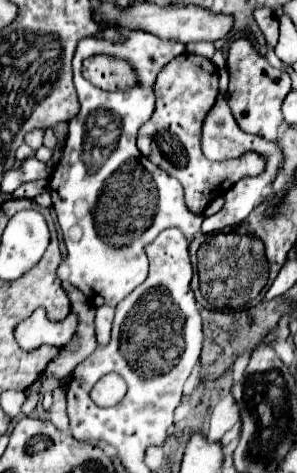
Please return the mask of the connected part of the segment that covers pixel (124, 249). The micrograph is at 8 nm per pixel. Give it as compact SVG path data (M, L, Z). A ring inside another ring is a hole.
M101 22L101 30L107 30L107 28L117 30L119 36L121 36L121 40L107 40L107 38L103 38L101 34L95 34L95 36L89 36L89 38L81 38L81 42L77 44L77 50L75 50L75 56L73 56L73 84L75 84L77 98L79 98L81 108L79 108L79 114L77 114L75 118L69 120L69 138L67 138L67 144L65 144L63 158L61 158L57 170L53 172L53 176L49 178L49 192L51 192L51 200L53 200L53 210L55 210L55 214L57 214L57 222L59 222L59 226L61 226L63 240L65 240L65 246L67 246L67 258L63 258L63 262L59 264L57 276L59 276L61 280L67 280L67 282L71 282L73 286L77 286L77 288L91 300L93 306L101 306L101 304L117 306L131 290L135 290L137 284L141 284L141 282L147 278L147 254L145 254L145 246L147 246L149 242L153 242L153 238L157 238L157 234L159 234L161 230L165 230L165 228L169 228L169 226L177 226L177 228L183 230L183 234L187 236L187 240L193 240L195 236L201 234L201 222L203 222L203 214L193 214L191 210L187 210L187 206L185 206L185 202L183 202L183 186L181 186L175 178L171 178L165 170L161 170L161 168L157 168L155 164L151 164L151 162L137 150L137 146L135 146L135 136L137 136L139 126L145 124L145 122L151 118L153 108L155 108L153 82L155 82L157 74L159 74L159 72L163 70L163 66L169 64L173 58L185 54L187 48L185 48L185 44L181 44L181 42L161 40L161 38L157 38L155 34L145 34L145 32L141 32L141 30L125 30L123 26L109 26L109 22ZM93 54L121 56L123 60L127 60L129 64L133 64L133 68L137 70L137 76L139 76L141 86L139 86L139 88L133 88L133 90L125 90L125 94L115 94L115 92L105 92L105 90L93 86L91 82L83 80L83 76L81 76L81 62L83 62L85 58L93 56Z

